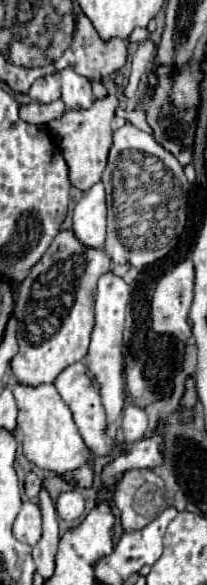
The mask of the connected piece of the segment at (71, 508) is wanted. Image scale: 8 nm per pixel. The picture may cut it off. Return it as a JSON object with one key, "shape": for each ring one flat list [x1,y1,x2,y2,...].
{"shape":[[70,489,70,491,62,493,58,497,56,511,58,511,60,519,64,519,68,523,74,521,74,519,78,519,84,513,84,497,82,497,82,493,76,491,76,489]]}

